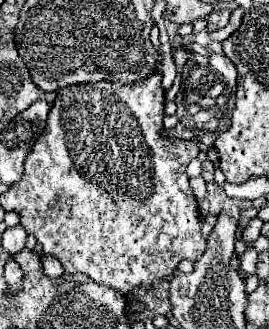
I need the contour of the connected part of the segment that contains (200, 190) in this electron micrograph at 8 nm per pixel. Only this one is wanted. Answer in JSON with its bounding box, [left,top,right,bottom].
[189,176,207,200]

